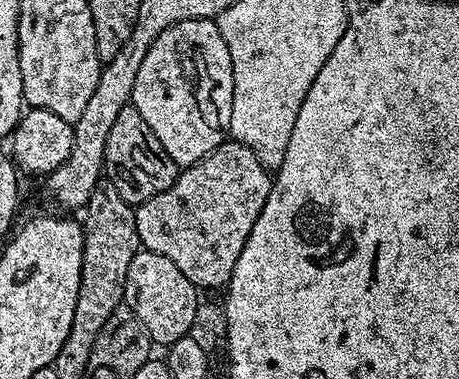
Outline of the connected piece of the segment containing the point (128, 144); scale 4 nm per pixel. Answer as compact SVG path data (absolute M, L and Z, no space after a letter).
M132 105L125 107L123 113L111 125L111 133L107 133L107 149L105 150L104 178L115 189L119 189L119 197L131 205L145 203L151 197L163 193L163 189L171 189L177 180L179 168L171 157L167 157L167 149L159 145L159 137L151 133L151 125L143 121L139 109Z

